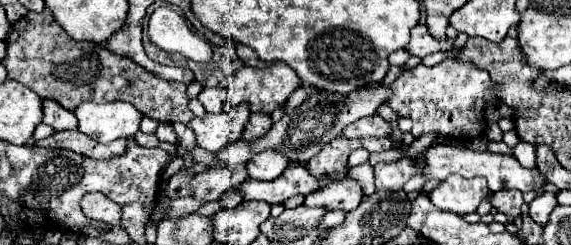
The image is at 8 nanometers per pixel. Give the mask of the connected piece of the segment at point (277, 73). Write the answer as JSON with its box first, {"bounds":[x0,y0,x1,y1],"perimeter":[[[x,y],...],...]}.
{"bounds":[224,61,300,113],"perimeter":[[[278,61],[272,67],[266,69],[254,69],[254,67],[242,67],[236,73],[232,73],[228,77],[228,83],[224,85],[228,91],[228,101],[226,101],[226,109],[236,107],[240,103],[248,103],[252,113],[272,113],[276,105],[284,103],[290,93],[300,85],[298,75],[294,73],[294,69],[290,69],[286,63]]]}

